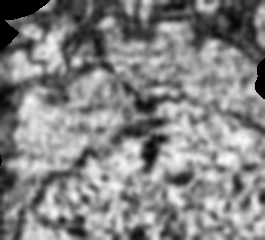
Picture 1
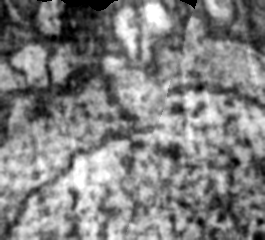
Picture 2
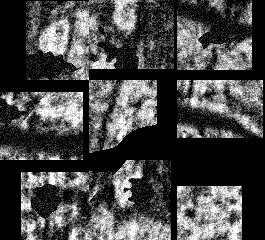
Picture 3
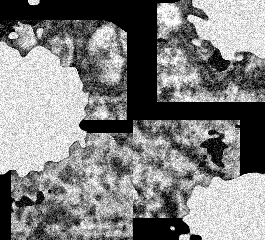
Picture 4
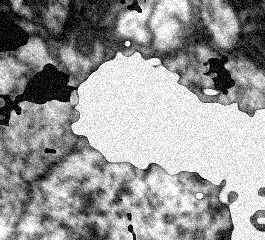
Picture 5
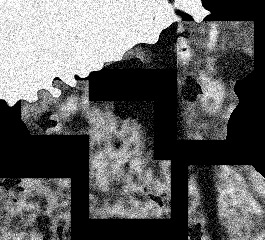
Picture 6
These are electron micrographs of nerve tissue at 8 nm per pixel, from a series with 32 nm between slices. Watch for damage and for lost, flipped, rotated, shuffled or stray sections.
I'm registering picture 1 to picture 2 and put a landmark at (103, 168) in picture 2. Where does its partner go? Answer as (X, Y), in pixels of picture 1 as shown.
(119, 169)

